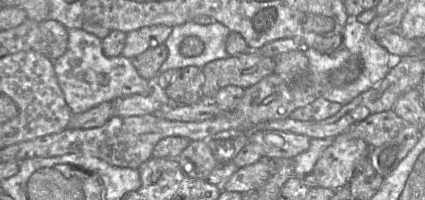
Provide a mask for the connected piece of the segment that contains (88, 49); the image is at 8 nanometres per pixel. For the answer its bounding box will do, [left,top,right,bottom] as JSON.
[53,30,151,114]

